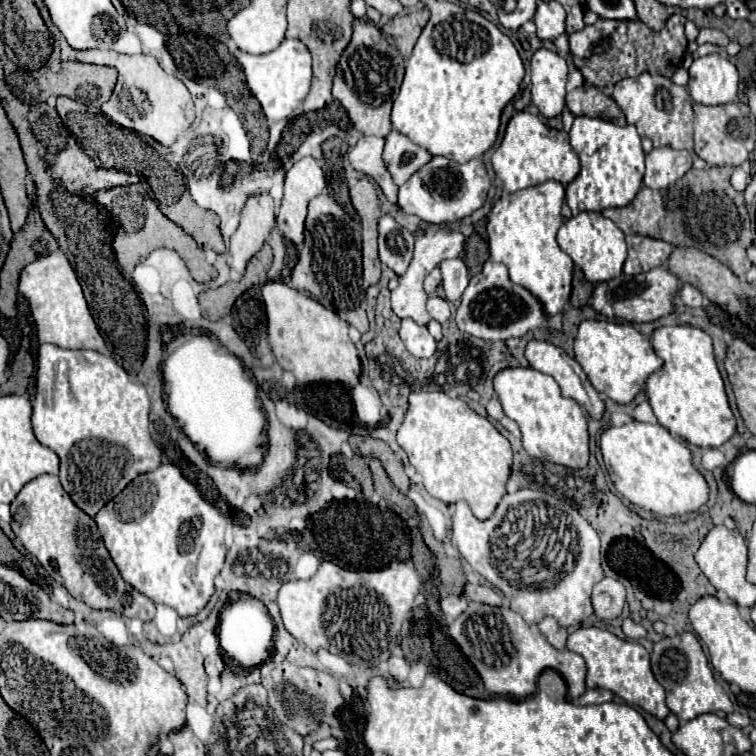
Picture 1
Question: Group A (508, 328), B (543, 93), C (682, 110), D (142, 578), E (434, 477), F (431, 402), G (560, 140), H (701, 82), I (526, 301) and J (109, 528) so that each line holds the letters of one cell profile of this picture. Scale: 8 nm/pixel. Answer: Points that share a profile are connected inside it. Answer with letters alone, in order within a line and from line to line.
A I
B
C
D J
E F
G
H

